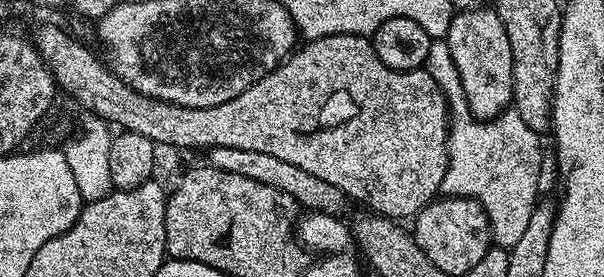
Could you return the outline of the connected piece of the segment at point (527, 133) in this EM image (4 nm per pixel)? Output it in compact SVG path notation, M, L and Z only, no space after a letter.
M437 38L430 43L423 66L443 90L449 104L448 168L440 193L479 201L488 216L492 241L498 247L510 248L527 230L531 214L539 202L537 196L543 170L542 139L514 108L508 108L487 121L471 114L463 82L446 39Z

